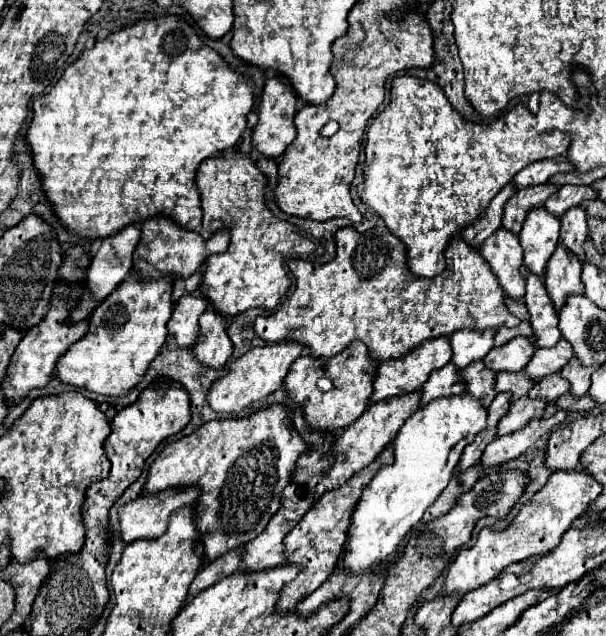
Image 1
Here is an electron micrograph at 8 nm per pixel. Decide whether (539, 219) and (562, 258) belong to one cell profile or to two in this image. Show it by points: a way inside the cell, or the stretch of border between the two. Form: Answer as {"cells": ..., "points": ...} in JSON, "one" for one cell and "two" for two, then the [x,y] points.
{"cells":"two","points":[[544,279],[547,262],[549,261],[549,258],[551,258],[551,256],[553,255],[553,252],[557,247],[558,241],[560,241]]}

